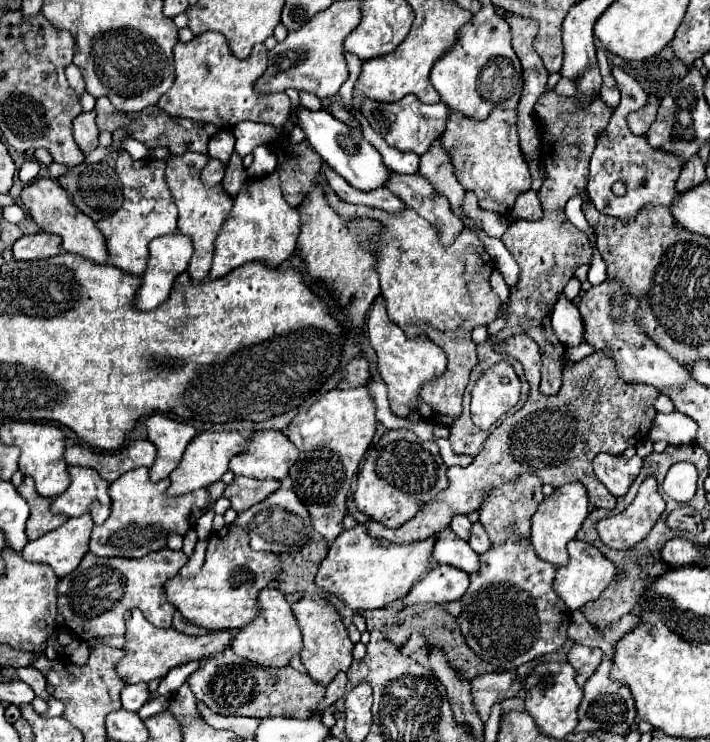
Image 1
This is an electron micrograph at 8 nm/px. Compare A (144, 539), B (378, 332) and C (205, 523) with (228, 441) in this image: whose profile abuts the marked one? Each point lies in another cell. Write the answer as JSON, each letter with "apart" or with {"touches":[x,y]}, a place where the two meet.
{"A":{"touches":[182,493]},"B":"apart","C":"apart"}

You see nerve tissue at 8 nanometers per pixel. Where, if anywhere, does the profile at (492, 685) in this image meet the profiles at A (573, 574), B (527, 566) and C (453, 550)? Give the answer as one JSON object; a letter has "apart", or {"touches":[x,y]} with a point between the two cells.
{"A":"apart","B":{"touches":[504,670]},"C":"apart"}

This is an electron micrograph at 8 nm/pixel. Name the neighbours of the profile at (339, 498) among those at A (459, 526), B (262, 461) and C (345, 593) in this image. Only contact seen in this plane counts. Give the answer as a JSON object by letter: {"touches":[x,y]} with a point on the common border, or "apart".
{"A":"apart","B":{"touches":[296,450]},"C":{"touches":[337,536]}}

